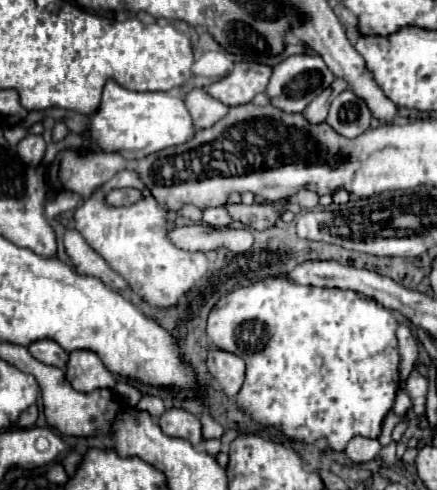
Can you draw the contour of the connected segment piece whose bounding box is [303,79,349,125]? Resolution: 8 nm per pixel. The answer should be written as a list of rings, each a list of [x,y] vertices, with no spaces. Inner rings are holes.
[[[335,79],[335,83],[333,83],[327,91],[319,93],[319,95],[305,107],[303,117],[305,117],[309,123],[313,123],[313,125],[323,123],[323,121],[327,119],[327,111],[329,111],[331,101],[335,99],[335,95],[339,95],[339,93],[345,91],[345,89],[349,89],[347,83],[345,83],[343,79]]]

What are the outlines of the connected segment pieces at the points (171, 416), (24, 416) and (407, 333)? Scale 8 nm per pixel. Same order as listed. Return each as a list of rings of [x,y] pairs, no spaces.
[[[169,409],[159,417],[159,427],[169,437],[187,439],[191,445],[201,443],[201,423],[195,415],[183,409]]]
[[[31,405],[29,409],[25,409],[17,421],[19,429],[25,429],[25,427],[31,427],[33,423],[37,421],[37,405]]]
[[[399,325],[397,329],[397,339],[399,339],[399,351],[401,351],[401,365],[399,365],[400,382],[399,389],[403,390],[405,381],[413,370],[413,365],[417,361],[417,341],[411,335],[411,329],[405,325]]]

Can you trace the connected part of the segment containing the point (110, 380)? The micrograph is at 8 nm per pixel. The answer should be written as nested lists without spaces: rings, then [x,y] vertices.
[[[73,351],[67,365],[67,381],[81,393],[95,389],[113,389],[115,377],[103,367],[101,359],[93,351]]]

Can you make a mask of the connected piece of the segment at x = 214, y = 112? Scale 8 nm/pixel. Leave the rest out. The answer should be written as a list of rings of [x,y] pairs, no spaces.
[[[193,89],[185,95],[187,109],[191,111],[191,117],[195,119],[195,127],[205,129],[213,127],[219,119],[223,119],[229,113],[229,107],[215,97],[211,97],[205,89]]]

